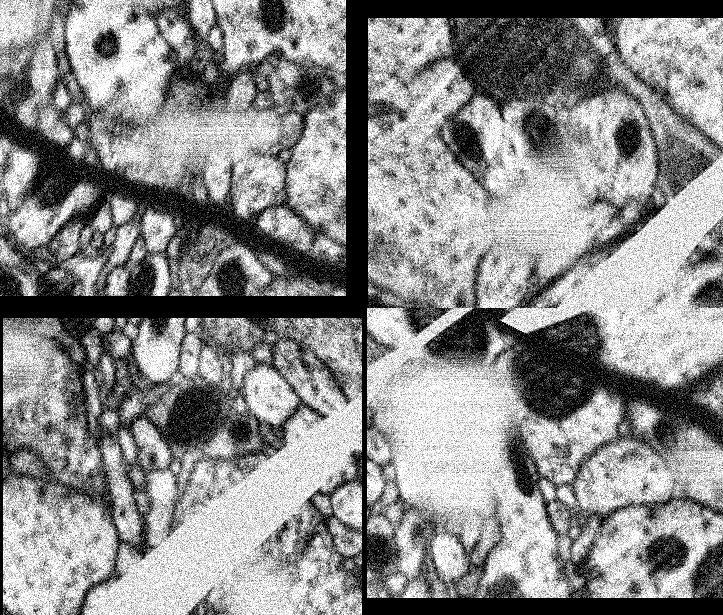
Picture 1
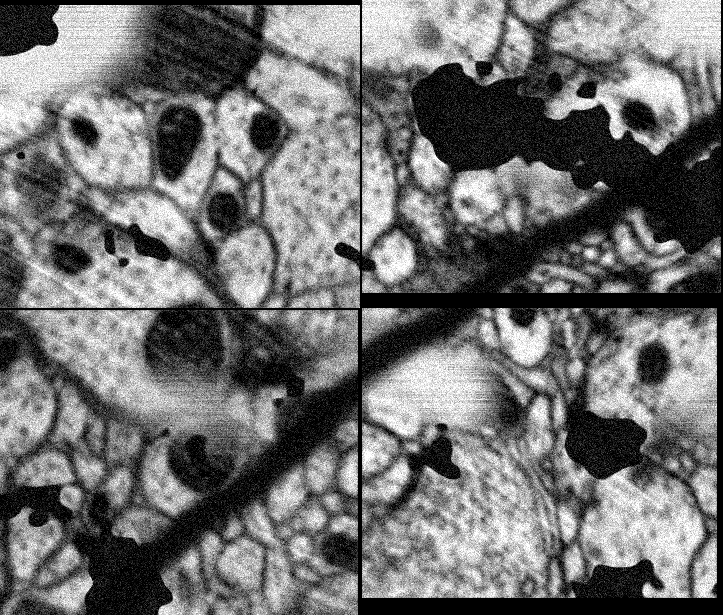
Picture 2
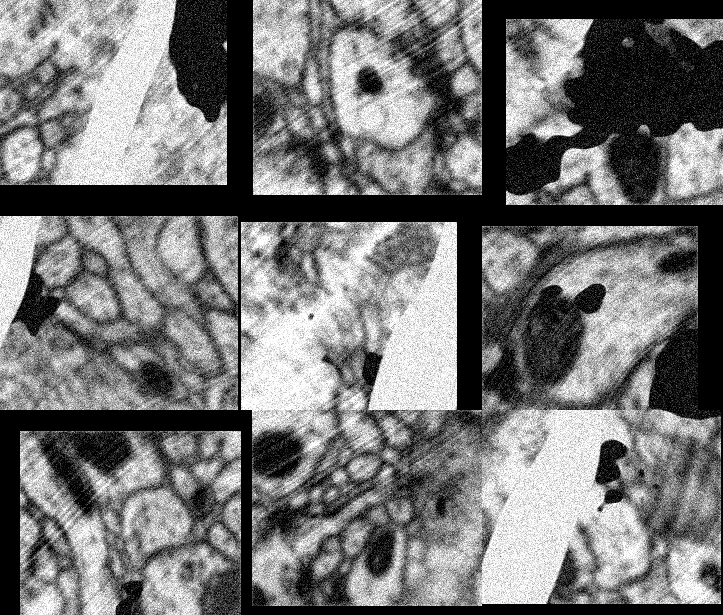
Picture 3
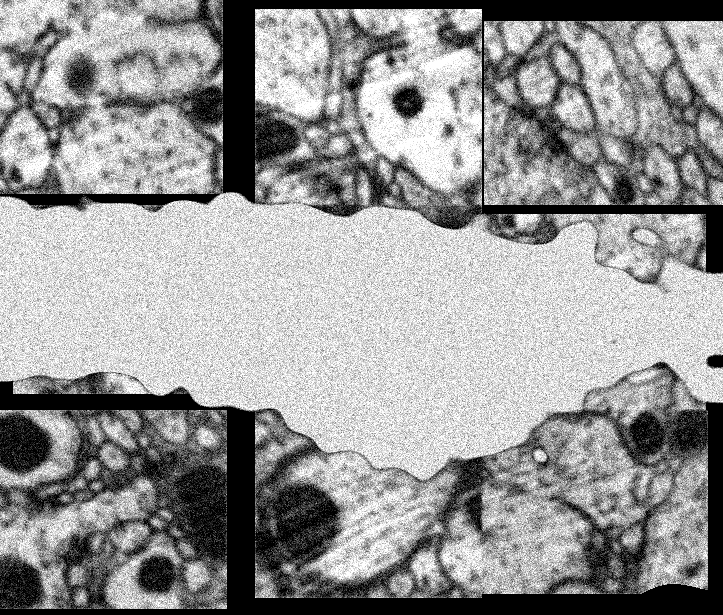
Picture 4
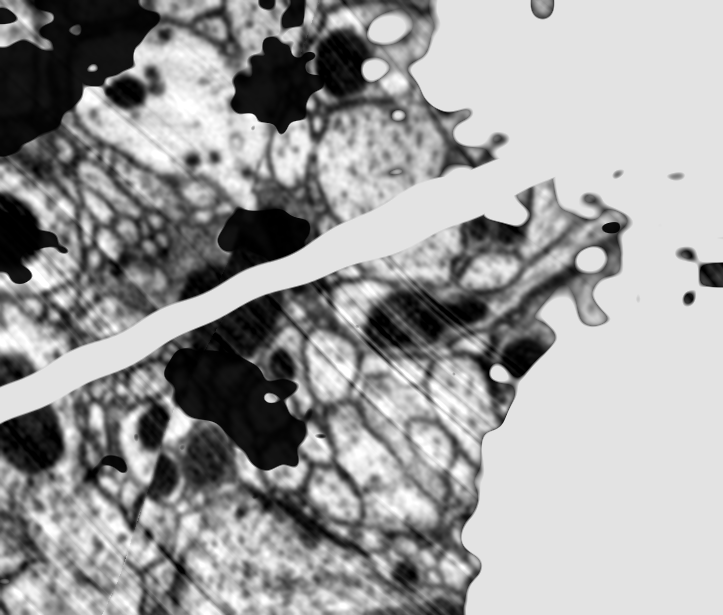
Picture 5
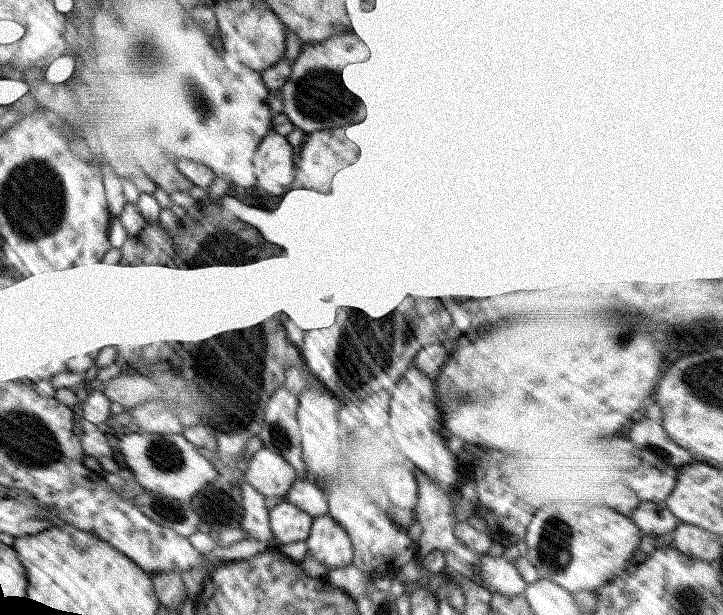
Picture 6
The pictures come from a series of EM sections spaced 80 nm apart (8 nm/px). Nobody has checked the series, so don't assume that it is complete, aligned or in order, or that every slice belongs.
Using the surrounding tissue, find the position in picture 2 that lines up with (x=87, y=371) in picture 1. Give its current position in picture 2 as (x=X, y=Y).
(x=592, y=356)

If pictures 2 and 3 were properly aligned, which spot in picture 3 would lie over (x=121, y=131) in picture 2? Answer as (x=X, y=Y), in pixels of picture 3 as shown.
(x=694, y=150)

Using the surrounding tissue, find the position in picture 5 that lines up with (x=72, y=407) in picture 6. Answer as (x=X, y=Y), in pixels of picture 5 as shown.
(x=62, y=341)

